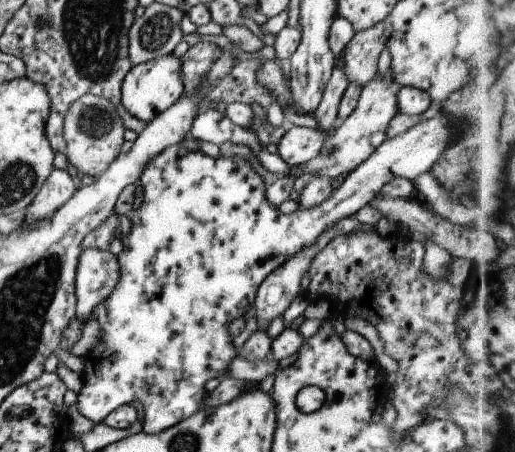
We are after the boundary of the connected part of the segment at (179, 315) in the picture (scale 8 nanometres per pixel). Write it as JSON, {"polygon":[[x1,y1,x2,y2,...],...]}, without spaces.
{"polygon":[[441,113,438,117,433,117,432,119,418,123,416,127,412,127,412,129,409,129,406,133,398,137,387,139,364,163,360,163,352,173,349,173,344,178,340,187,333,191,326,201,323,201,316,207,312,207,312,209,299,209,289,215,284,215,278,208,272,207,268,203,266,199,267,184,254,167,250,165,249,159,240,156,232,157,232,159,222,157,215,159,204,154,202,151,186,151,186,147,182,147,182,144,166,147,160,155,156,155,154,159,150,159,150,163,146,163,144,171,140,173,139,182,144,189,144,201,142,201,140,209,132,211,129,215,130,223,132,223,130,233,121,237,123,250,117,255,118,263,120,263,120,281,114,287,114,291,104,301,101,301,94,307,92,318,100,323,102,333,100,333,100,343,94,345,83,356,84,365,82,365,81,372,83,385,77,393,76,407,78,407,78,411,84,417,90,419,90,421,99,424,103,423,106,417,108,417,108,414,112,413,117,407,132,403,132,401,140,401,146,414,145,430,148,435,158,435,158,433,174,427,174,425,180,423,183,419,188,419,188,417,194,415,200,408,206,405,208,393,204,388,206,381,224,378,226,371,230,369,232,359,236,355,239,355,239,349,234,348,234,343,232,343,233,335,230,335,228,327,234,319,248,313,248,309,254,304,258,287,260,287,263,279,266,279,274,269,278,269,280,265,284,265,290,257,294,257,300,251,312,247,316,243,316,239,324,233,326,227,336,225,340,219,349,218,356,211,362,209,364,205,368,205,380,193,380,190,386,185,387,181,401,177,414,182,414,179,418,175,426,173,426,171,432,171,432,167,438,161,438,157,442,155,442,151,453,140,456,128,460,128,460,126,456,126,454,121,450,121,449,117]]}

